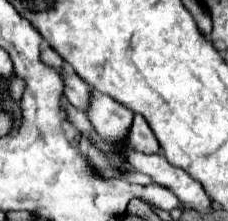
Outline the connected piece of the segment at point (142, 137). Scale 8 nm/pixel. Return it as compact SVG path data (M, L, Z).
M135 115L133 125L129 129L129 141L127 141L129 149L141 151L141 153L159 153L159 141L155 137L155 133L151 131L151 127L147 125L147 121L143 119L143 115Z

